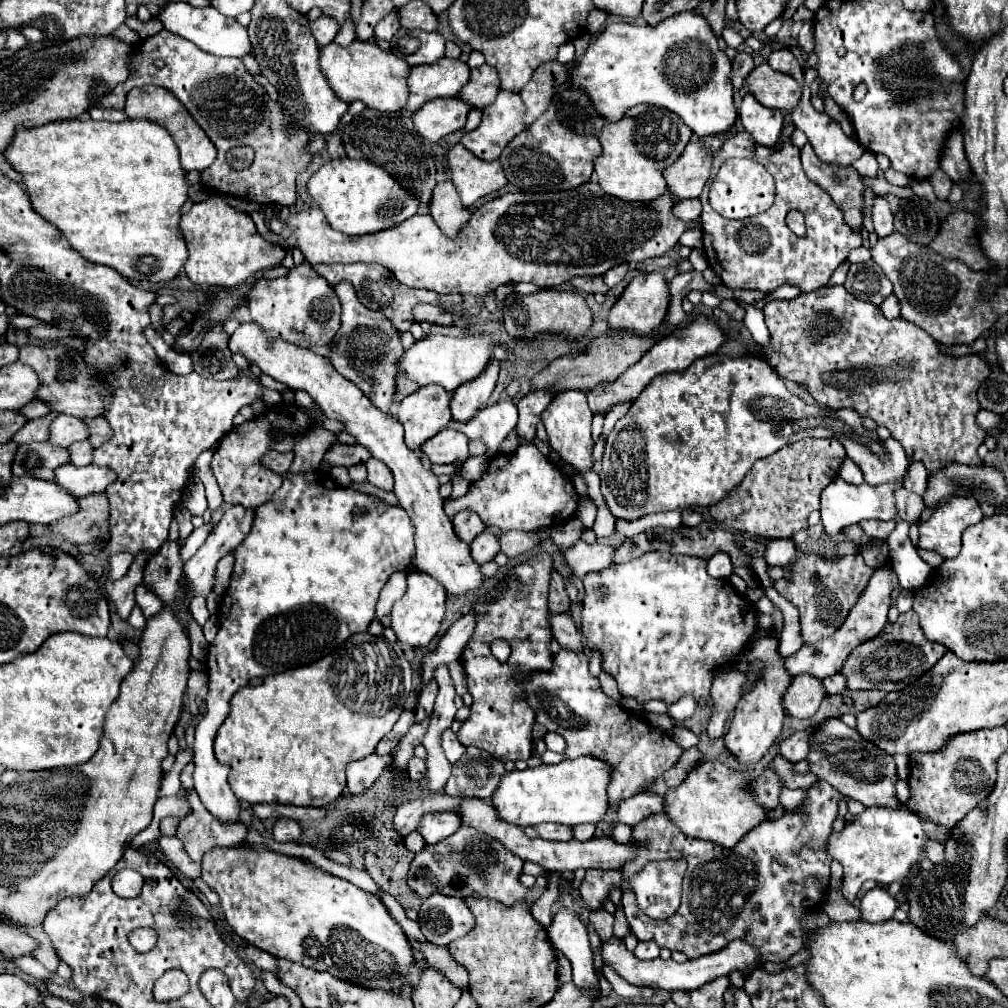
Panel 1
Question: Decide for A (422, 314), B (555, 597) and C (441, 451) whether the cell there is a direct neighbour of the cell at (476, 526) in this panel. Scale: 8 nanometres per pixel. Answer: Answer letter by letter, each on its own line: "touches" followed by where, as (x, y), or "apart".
A: apart
B: apart
C: apart

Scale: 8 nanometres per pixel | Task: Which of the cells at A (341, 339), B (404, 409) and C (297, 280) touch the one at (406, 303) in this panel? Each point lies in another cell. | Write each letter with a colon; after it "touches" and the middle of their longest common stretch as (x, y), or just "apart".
A: touches (366, 306)
B: apart
C: touches (323, 276)

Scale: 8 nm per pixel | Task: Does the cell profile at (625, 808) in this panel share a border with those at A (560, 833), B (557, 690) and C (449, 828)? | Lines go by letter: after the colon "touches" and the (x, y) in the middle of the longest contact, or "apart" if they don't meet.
A: apart
B: touches (632, 795)
C: apart

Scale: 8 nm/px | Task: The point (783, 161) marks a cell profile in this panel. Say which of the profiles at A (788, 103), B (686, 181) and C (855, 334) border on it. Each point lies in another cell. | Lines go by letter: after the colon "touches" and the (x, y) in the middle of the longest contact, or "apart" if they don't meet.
A: apart
B: touches (703, 186)
C: touches (816, 289)

